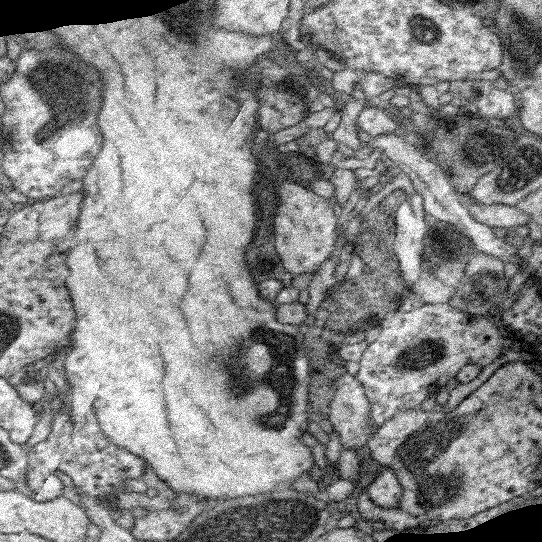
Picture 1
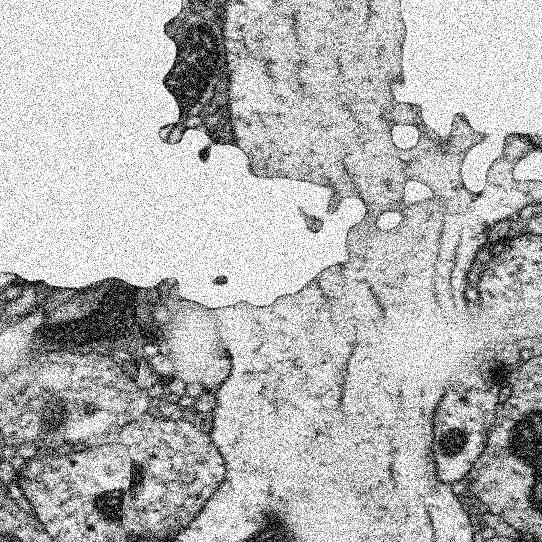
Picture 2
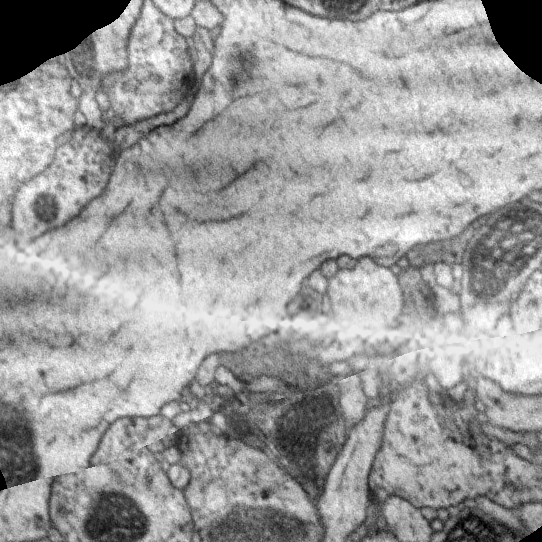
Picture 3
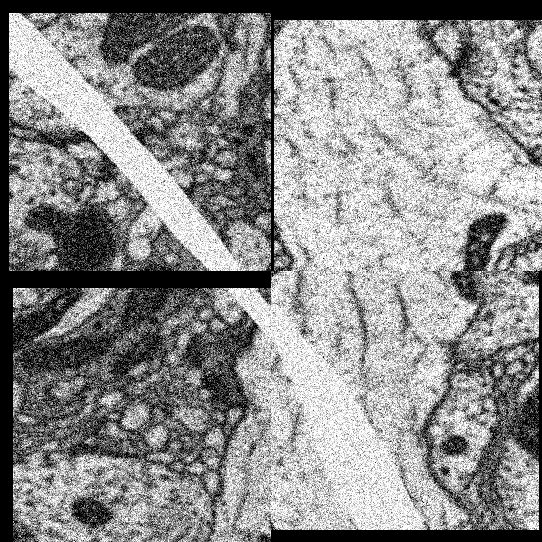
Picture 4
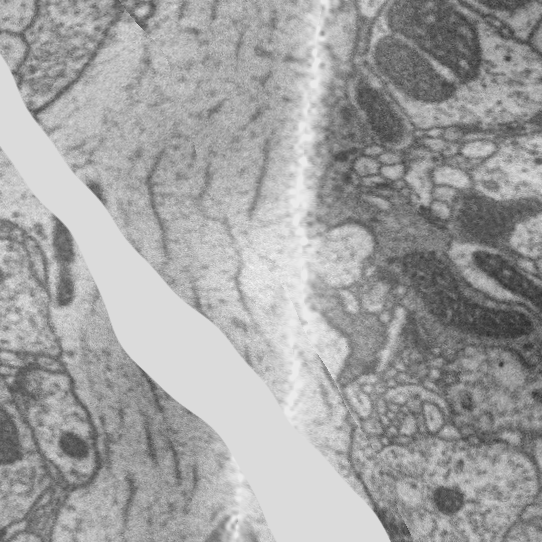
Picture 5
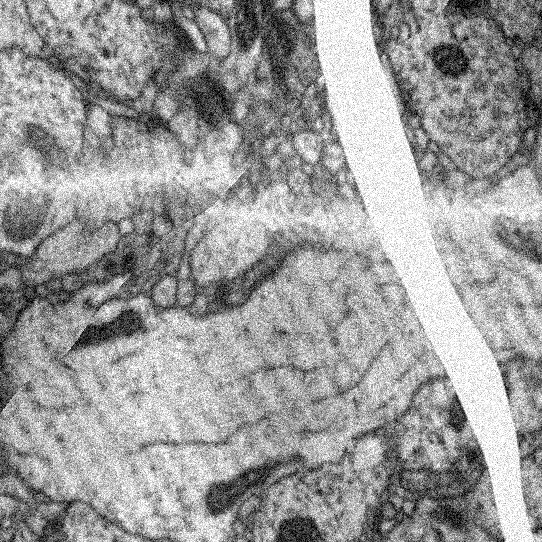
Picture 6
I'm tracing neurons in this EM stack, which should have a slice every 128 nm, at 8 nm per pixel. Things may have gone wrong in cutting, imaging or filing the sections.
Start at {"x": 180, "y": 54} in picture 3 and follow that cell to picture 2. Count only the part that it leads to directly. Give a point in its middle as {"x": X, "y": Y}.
{"x": 518, "y": 289}

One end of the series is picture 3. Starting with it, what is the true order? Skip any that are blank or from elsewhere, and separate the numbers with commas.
3, 2, 5, 4, 6, 1

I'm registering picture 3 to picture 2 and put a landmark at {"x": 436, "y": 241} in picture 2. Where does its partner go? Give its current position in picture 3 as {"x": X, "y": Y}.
{"x": 227, "y": 121}

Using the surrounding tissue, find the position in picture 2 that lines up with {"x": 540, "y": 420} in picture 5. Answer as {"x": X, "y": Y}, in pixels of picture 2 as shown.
{"x": 17, "y": 420}

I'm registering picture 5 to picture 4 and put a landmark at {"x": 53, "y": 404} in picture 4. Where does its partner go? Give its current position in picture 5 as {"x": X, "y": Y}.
{"x": 498, "y": 379}

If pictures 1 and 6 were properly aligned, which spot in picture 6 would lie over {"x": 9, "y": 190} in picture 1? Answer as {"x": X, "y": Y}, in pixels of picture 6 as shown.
{"x": 422, "y": 480}

